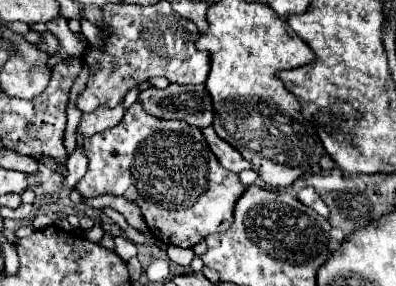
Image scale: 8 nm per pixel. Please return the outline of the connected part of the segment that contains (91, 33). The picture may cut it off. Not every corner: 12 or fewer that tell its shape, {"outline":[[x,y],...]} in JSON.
{"outline":[[88,20],[80,21],[80,32],[89,45],[102,51],[99,29]]}

